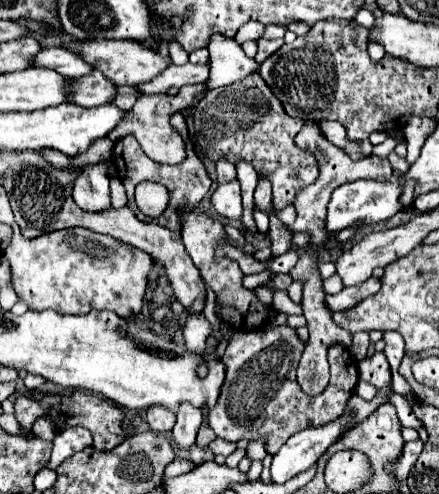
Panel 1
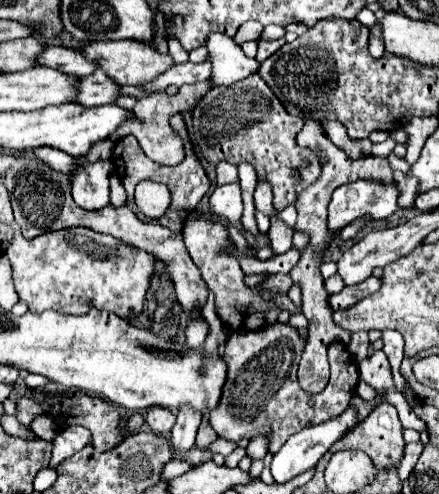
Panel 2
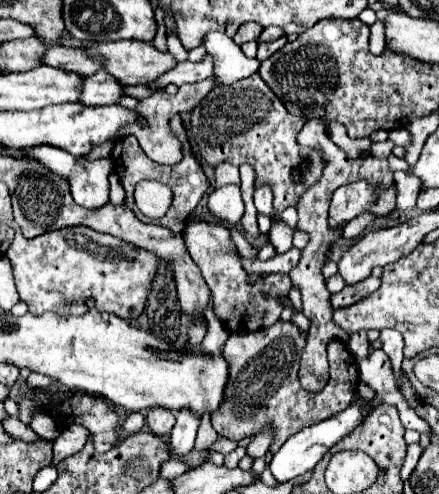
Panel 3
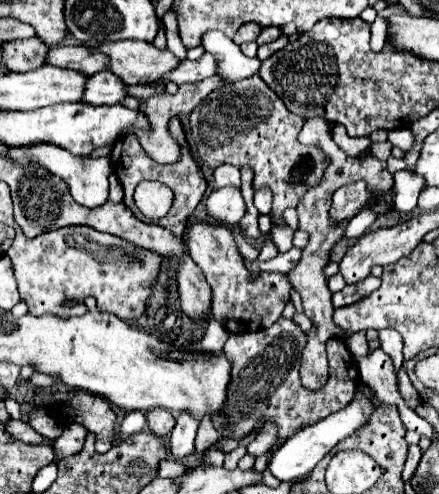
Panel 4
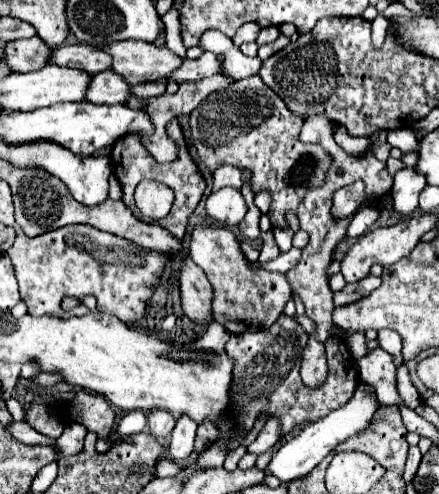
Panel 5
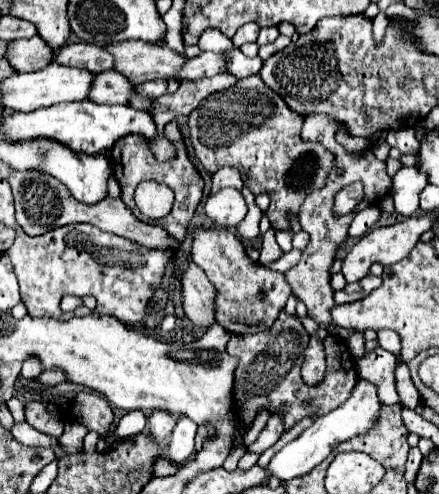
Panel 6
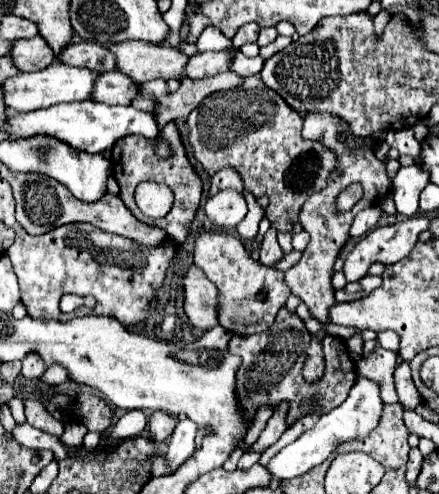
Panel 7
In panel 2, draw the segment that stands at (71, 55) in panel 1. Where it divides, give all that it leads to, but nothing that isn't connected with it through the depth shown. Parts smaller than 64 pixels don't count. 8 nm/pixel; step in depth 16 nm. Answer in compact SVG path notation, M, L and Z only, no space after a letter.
M48 46L38 56L40 66L50 66L60 72L68 72L74 76L90 76L96 72L96 64L90 60L84 60L84 52L80 48L66 48L66 46Z

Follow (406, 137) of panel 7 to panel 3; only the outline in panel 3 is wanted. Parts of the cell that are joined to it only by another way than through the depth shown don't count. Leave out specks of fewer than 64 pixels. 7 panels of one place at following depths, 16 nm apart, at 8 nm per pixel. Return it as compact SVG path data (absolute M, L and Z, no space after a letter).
M398 128L398 130L388 132L388 138L390 138L396 146L402 146L404 150L408 150L410 144L412 144L412 136L410 136L410 132L408 132L406 128Z

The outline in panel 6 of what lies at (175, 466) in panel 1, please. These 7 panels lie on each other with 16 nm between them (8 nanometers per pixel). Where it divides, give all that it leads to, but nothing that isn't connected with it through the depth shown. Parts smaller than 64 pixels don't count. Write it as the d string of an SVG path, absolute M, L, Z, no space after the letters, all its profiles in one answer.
M156 458L156 464L152 464L152 474L154 476L170 476L170 474L176 474L176 468L172 468L168 464L166 458Z

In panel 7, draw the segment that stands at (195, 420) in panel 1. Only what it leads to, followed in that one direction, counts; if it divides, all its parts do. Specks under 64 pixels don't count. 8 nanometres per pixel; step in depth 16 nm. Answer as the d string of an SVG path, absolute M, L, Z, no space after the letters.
M184 418L176 424L170 444L168 444L168 452L164 456L168 468L172 468L172 470L180 468L194 454L194 450L196 450L194 436L196 436L196 424L192 424L192 420Z

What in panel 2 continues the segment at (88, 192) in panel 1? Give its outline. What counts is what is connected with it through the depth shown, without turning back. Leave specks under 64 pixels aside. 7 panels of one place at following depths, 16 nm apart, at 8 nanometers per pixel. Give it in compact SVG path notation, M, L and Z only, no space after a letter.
M34 148L36 158L44 160L48 168L54 172L64 172L70 176L72 198L78 206L86 210L100 210L110 204L108 190L108 168L112 168L110 160L96 162L76 162L74 156L60 152L58 148Z

